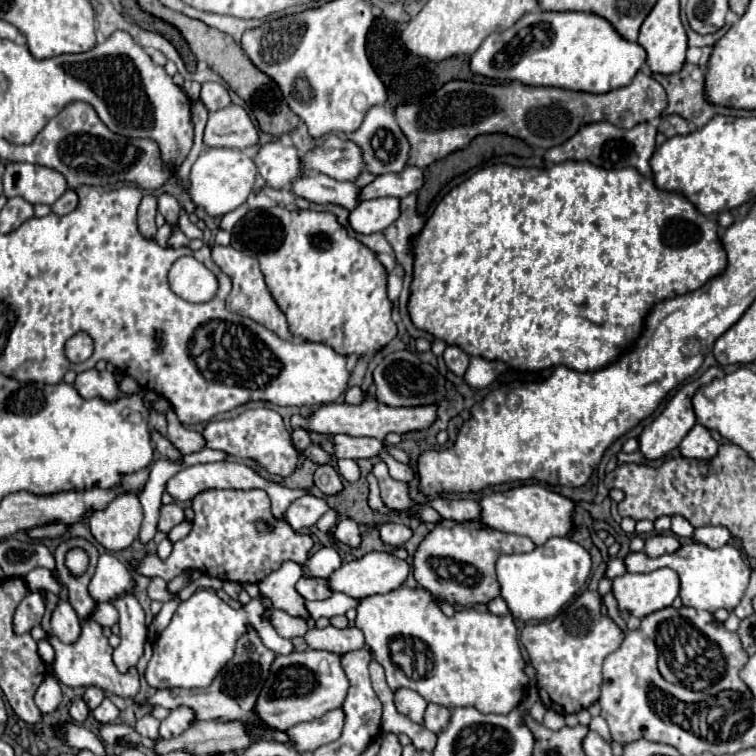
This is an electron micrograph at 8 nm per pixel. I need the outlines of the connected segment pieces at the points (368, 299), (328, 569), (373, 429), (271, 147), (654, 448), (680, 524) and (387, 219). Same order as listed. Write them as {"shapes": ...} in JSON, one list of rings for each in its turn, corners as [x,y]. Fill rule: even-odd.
{"shapes":[[[[281,205],[271,209],[249,211],[235,227],[231,245],[255,257],[265,275],[267,289],[287,317],[289,331],[303,341],[325,343],[339,355],[371,357],[397,337],[397,327],[391,321],[391,303],[387,299],[387,271],[377,261],[375,253],[349,237],[331,213],[319,211],[287,211]]],[[[323,547],[321,551],[313,553],[305,565],[309,567],[313,577],[329,577],[339,565],[341,565],[341,557],[333,547]]],[[[365,399],[359,405],[349,405],[349,403],[331,403],[319,407],[311,417],[301,417],[293,415],[291,417],[291,427],[303,427],[307,431],[317,431],[317,433],[327,433],[327,435],[353,435],[353,437],[375,437],[379,441],[385,439],[387,433],[395,431],[399,435],[409,433],[409,431],[423,431],[431,427],[437,419],[437,405],[431,407],[389,407],[383,405],[375,399]]],[[[279,141],[259,145],[255,163],[259,167],[259,175],[275,189],[289,187],[291,181],[301,175],[297,149],[285,147]]],[[[709,367],[699,379],[695,379],[695,381],[685,383],[683,387],[679,387],[679,391],[671,397],[671,401],[667,403],[667,407],[661,411],[661,415],[657,415],[657,417],[643,429],[643,433],[639,435],[639,449],[643,451],[643,455],[645,455],[647,459],[659,459],[659,457],[667,455],[669,451],[673,451],[673,449],[683,441],[683,437],[689,433],[689,429],[697,423],[695,411],[693,411],[693,403],[691,403],[695,391],[697,391],[701,385],[711,383],[711,381],[717,379],[719,375],[723,375],[723,369],[721,369],[721,367]]],[[[673,515],[671,517],[671,531],[677,537],[691,537],[695,533],[695,527],[687,519],[683,519],[681,515]]],[[[383,197],[383,199],[371,199],[361,201],[359,207],[355,207],[349,215],[349,225],[357,233],[377,233],[389,227],[399,217],[399,199],[395,197]]]]}

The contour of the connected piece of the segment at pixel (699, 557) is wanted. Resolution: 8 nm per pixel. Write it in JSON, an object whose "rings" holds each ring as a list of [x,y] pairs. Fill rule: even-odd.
{"rings":[[[689,543],[681,547],[679,551],[671,555],[661,555],[661,557],[649,557],[645,553],[629,553],[625,557],[625,567],[629,573],[647,573],[657,567],[669,567],[679,575],[681,581],[681,591],[679,597],[683,605],[695,607],[695,609],[705,609],[705,611],[717,611],[717,609],[733,609],[747,585],[749,585],[749,565],[743,561],[739,549],[731,545],[723,545],[719,549],[709,549],[703,547],[703,543]]]}

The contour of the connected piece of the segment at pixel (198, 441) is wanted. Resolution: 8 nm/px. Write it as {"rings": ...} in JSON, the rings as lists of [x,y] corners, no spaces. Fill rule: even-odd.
{"rings":[[[173,411],[167,413],[167,421],[169,421],[169,433],[167,439],[173,443],[175,449],[181,451],[181,455],[191,455],[191,453],[199,453],[201,449],[205,449],[205,439],[201,433],[197,431],[189,431],[185,429],[179,421],[177,415]]]}

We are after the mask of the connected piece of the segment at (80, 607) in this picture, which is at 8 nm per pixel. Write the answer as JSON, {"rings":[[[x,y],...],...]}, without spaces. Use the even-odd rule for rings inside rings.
{"rings":[[[69,539],[69,541],[61,543],[61,545],[57,547],[57,551],[55,551],[59,581],[61,581],[61,585],[67,587],[67,591],[69,591],[69,603],[71,603],[71,607],[77,611],[79,617],[89,617],[91,611],[93,611],[93,607],[95,607],[95,601],[93,601],[93,599],[89,597],[89,593],[87,593],[87,583],[89,583],[89,579],[91,579],[91,575],[93,575],[93,571],[95,571],[97,557],[99,557],[97,549],[95,549],[89,541],[85,541],[85,539]],[[75,547],[77,547],[77,549],[83,549],[83,551],[89,555],[89,567],[87,567],[87,571],[85,571],[83,575],[79,575],[79,577],[71,575],[71,571],[69,571],[67,565],[65,565],[65,555],[67,555],[67,551],[71,551],[71,549],[75,549]]]}

